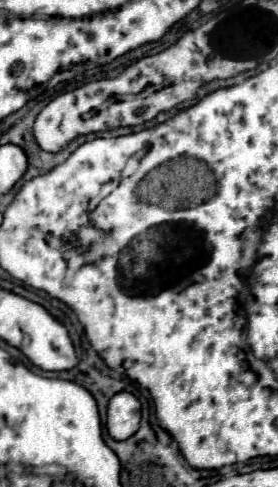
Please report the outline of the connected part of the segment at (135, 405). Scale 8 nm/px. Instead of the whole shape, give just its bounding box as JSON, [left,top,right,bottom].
[107,392,139,440]

